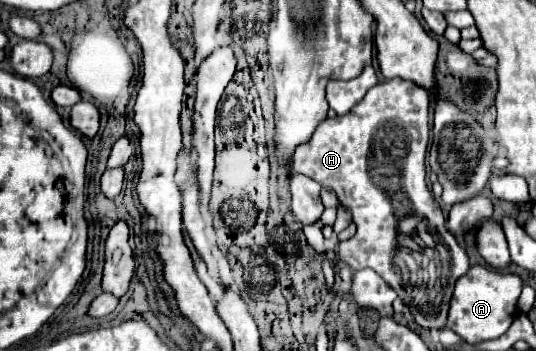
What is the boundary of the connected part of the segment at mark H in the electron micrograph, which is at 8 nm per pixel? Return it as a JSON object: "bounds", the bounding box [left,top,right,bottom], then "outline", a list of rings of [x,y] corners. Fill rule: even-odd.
{"bounds":[293,80,469,328],"outline":[[[387,80],[373,86],[365,98],[345,116],[325,118],[309,142],[299,144],[293,154],[293,170],[301,172],[323,188],[331,188],[339,202],[351,210],[357,234],[339,242],[339,258],[351,270],[373,268],[407,302],[421,328],[445,328],[453,286],[469,270],[469,258],[445,226],[443,212],[425,180],[425,154],[429,140],[427,112],[429,94],[407,80]],[[415,214],[427,220],[445,242],[451,262],[441,272],[427,272],[423,280],[399,278],[393,258],[399,236],[399,216]]]}

